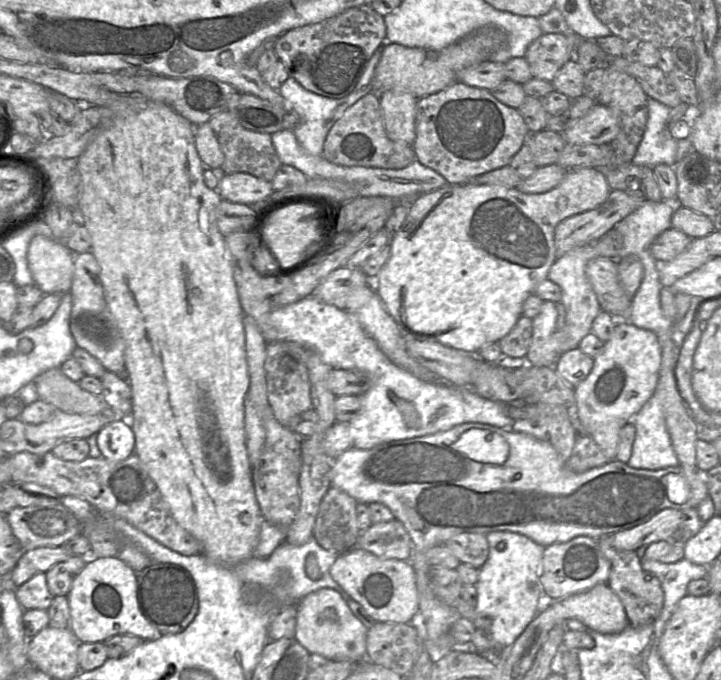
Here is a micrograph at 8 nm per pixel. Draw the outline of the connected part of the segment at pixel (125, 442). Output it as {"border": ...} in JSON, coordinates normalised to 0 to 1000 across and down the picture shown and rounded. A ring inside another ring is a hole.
{"border":[[[165,613],[135,635],[135,654],[140,671],[150,678],[169,678],[187,659],[187,640],[175,613]]]}

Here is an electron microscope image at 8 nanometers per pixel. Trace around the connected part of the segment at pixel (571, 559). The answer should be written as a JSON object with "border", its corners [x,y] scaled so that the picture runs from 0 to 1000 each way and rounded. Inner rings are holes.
{"border":[[[800,788],[782,799],[768,799],[755,806],[748,854],[755,878],[767,885],[840,857],[847,829],[834,810],[828,793]]]}

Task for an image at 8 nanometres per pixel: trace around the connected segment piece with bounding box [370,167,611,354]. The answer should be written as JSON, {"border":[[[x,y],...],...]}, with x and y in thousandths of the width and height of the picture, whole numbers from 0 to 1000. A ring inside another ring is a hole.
{"border":[[[803,246],[786,249],[775,272],[755,284],[725,284],[717,276],[706,276],[681,271],[621,271],[587,284],[567,299],[567,312],[556,335],[542,349],[540,356],[541,376],[530,396],[513,418],[524,432],[533,451],[549,471],[558,484],[574,499],[602,501],[617,509],[662,521],[667,512],[678,504],[691,503],[713,481],[724,463],[727,443],[742,432],[745,419],[759,409],[760,399],[771,379],[768,340],[782,322],[824,307],[843,290],[847,276],[835,249]]]}

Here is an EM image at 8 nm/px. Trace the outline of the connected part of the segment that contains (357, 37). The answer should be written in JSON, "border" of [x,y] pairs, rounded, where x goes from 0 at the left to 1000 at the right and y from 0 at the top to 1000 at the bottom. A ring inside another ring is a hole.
{"border":[[[513,7],[484,12],[437,35],[401,44],[386,54],[379,71],[401,113],[437,138],[472,146],[492,129],[517,78],[535,59],[533,25]]]}

